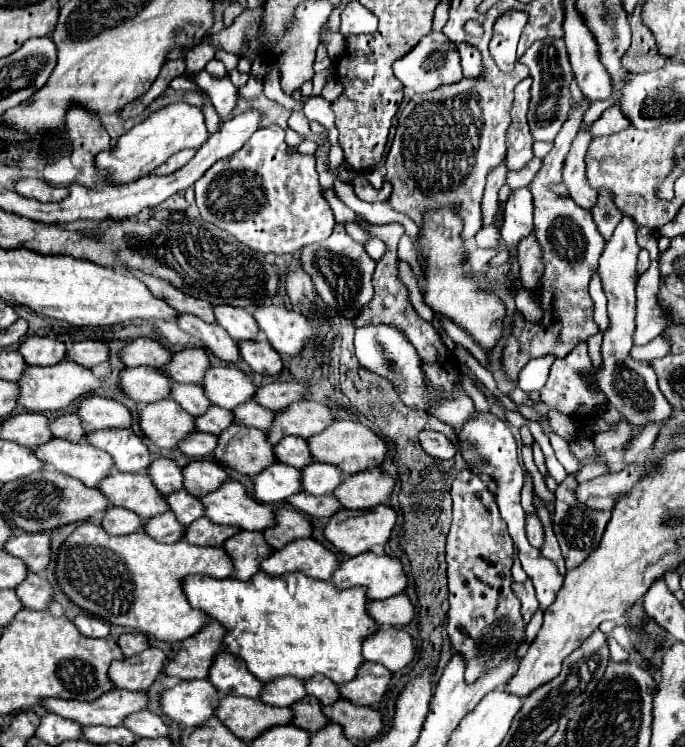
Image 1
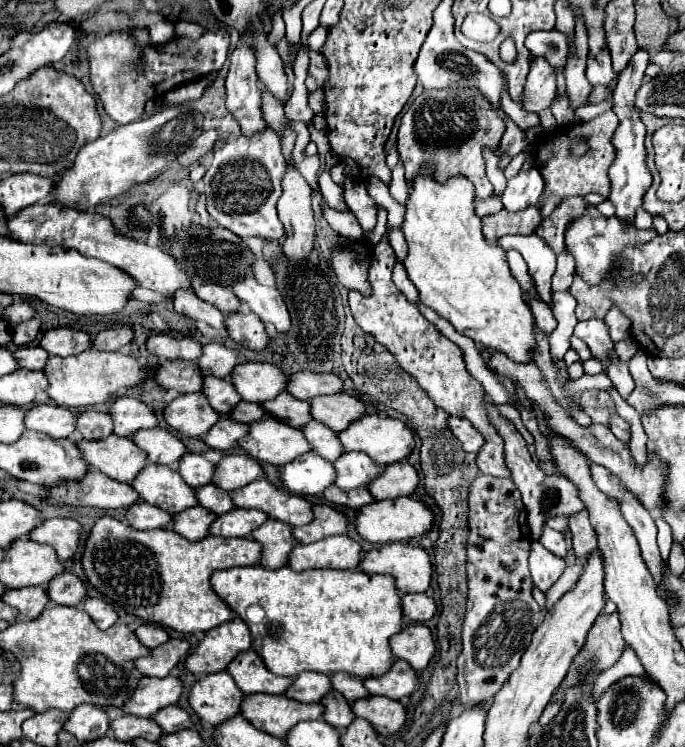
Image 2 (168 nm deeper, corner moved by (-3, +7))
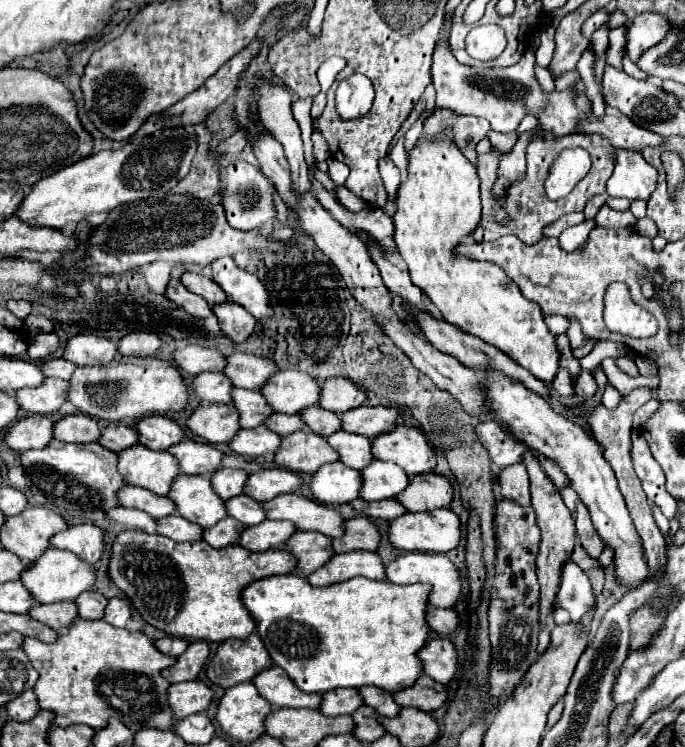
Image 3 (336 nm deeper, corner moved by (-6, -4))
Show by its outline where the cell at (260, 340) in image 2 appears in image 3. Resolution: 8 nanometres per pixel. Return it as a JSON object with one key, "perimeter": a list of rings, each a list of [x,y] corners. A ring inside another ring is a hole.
{"perimeter":[[[229,299],[225,303],[213,305],[213,313],[219,319],[221,331],[237,343],[243,343],[253,333],[255,325],[257,325],[253,315],[249,315],[249,311],[245,311],[245,307],[237,305]]]}

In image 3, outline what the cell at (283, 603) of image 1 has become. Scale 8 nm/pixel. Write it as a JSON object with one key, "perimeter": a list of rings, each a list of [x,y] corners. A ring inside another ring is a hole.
{"perimeter":[[[299,575],[265,577],[243,589],[243,603],[257,621],[257,633],[263,639],[275,665],[283,667],[293,683],[305,693],[325,693],[339,687],[375,685],[387,691],[403,691],[423,675],[423,663],[417,653],[429,639],[427,585],[395,585],[353,577],[331,587],[313,587]]]}

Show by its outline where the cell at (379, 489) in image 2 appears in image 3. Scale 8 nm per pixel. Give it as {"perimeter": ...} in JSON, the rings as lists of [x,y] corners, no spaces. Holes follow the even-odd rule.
{"perimeter":[[[421,473],[411,479],[411,485],[397,497],[409,511],[433,511],[449,507],[453,499],[453,483],[437,473]]]}

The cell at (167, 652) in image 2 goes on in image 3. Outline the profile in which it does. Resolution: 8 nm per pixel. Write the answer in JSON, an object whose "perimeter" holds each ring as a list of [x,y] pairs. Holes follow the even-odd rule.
{"perimeter":[[[193,641],[187,647],[185,655],[181,655],[171,669],[163,671],[163,677],[169,679],[169,683],[193,681],[199,677],[201,669],[205,667],[207,657],[209,657],[209,645],[205,641]]]}

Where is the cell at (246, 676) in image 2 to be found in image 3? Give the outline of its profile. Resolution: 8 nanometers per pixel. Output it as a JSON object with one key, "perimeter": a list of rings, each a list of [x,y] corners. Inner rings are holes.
{"perimeter":[[[277,665],[263,669],[253,679],[253,683],[273,707],[309,707],[309,709],[321,707],[321,695],[309,695],[297,691],[287,673]]]}

